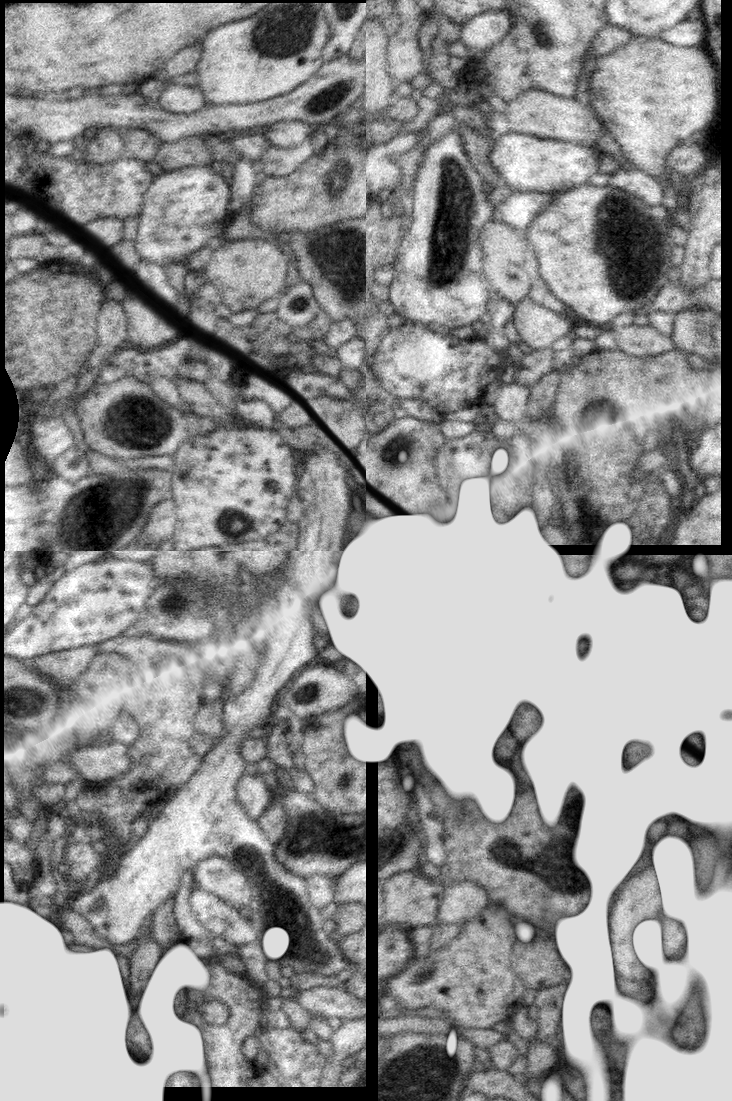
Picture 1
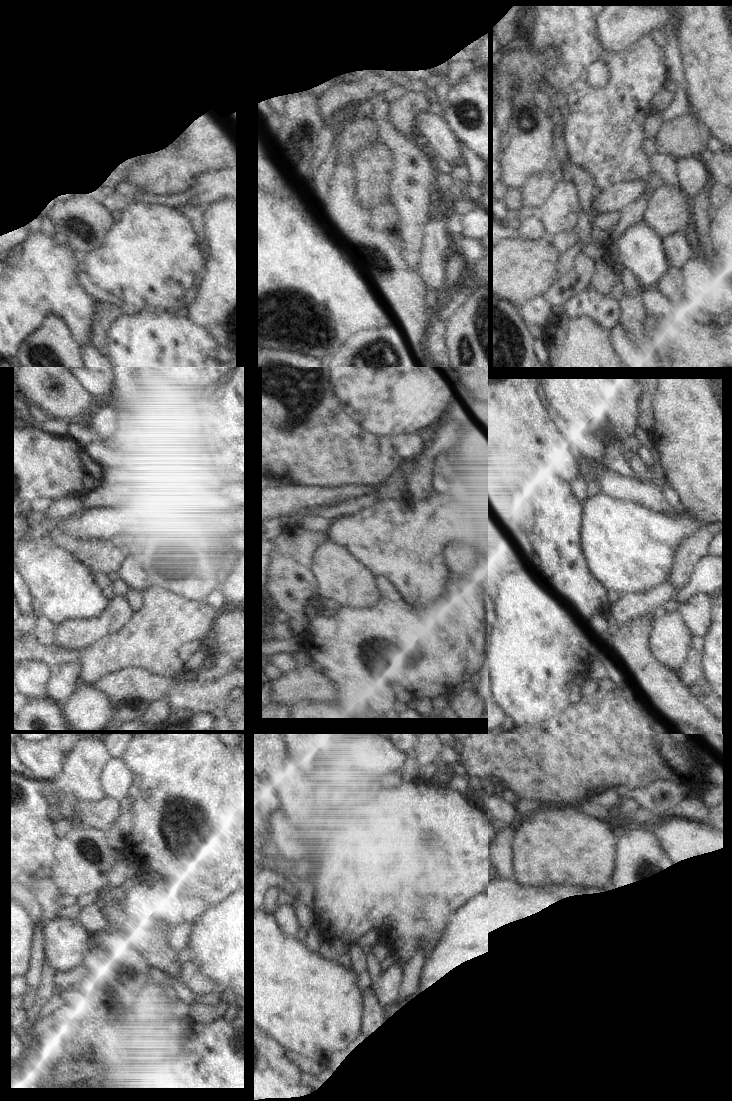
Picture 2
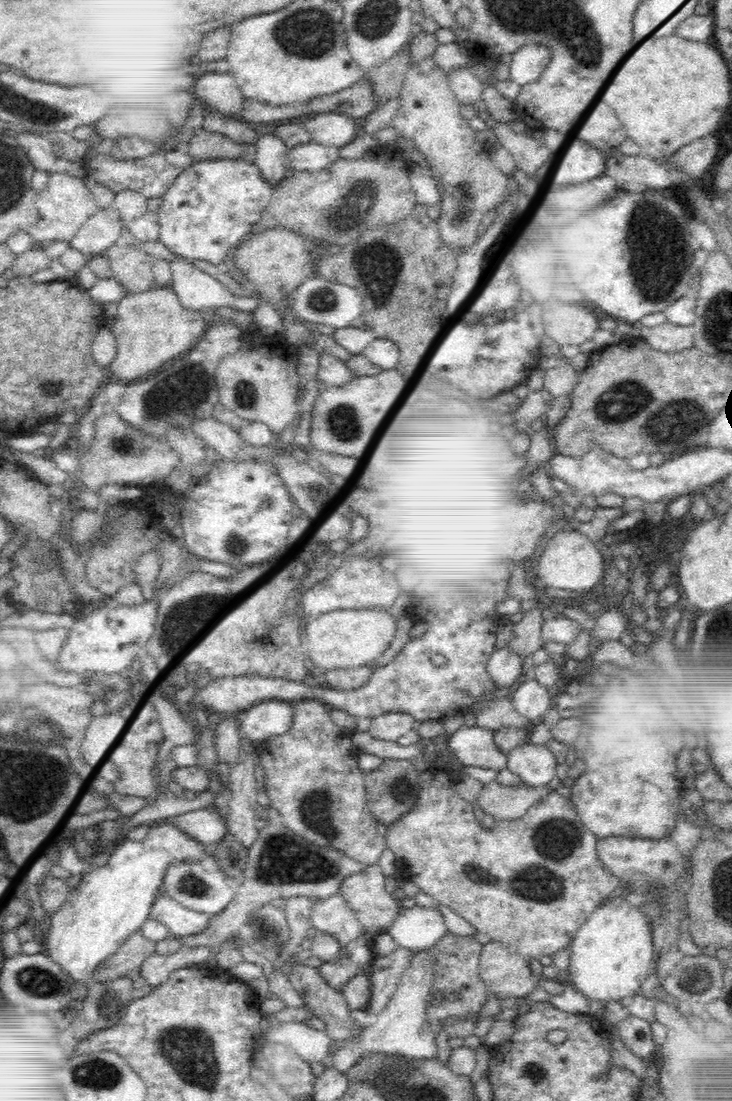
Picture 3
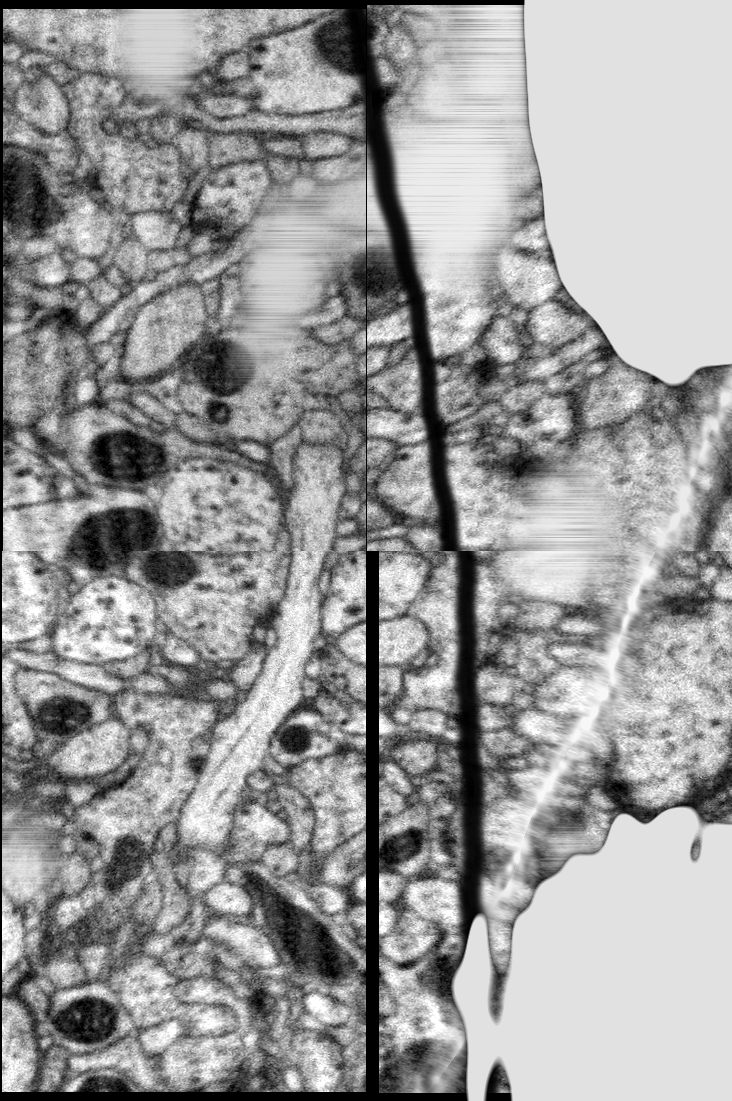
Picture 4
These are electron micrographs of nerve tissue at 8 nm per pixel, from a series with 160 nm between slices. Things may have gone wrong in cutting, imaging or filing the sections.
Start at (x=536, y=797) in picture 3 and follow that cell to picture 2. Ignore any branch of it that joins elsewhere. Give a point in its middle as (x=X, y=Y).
(x=262, y=751)

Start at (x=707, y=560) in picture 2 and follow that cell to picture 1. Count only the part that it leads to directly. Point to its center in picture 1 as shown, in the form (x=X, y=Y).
(x=519, y=210)

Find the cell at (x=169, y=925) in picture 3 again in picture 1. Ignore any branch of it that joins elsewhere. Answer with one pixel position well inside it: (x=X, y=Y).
(x=218, y=920)

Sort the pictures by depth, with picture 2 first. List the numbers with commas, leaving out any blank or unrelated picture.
2, 4, 1, 3

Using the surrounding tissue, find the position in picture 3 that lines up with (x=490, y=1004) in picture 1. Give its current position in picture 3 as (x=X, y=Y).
(x=461, y=1009)

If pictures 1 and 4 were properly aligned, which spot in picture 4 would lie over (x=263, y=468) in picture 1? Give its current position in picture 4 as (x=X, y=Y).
(x=251, y=506)

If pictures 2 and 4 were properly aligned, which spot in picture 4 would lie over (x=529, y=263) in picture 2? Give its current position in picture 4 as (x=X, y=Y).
(x=181, y=289)

